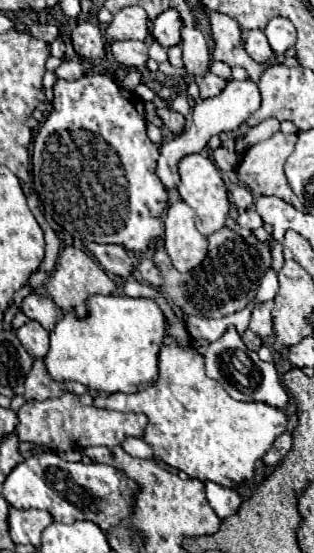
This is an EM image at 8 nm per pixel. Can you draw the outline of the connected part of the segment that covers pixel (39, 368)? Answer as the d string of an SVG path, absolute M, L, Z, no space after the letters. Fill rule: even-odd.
M37 359L33 363L33 369L25 381L25 399L31 401L31 399L51 399L51 397L59 397L65 393L65 391L71 391L71 393L77 393L77 395L83 395L87 393L87 389L81 385L81 383L71 383L71 381L65 381L65 383L57 383L53 381L47 373L45 373L45 363L43 359Z

